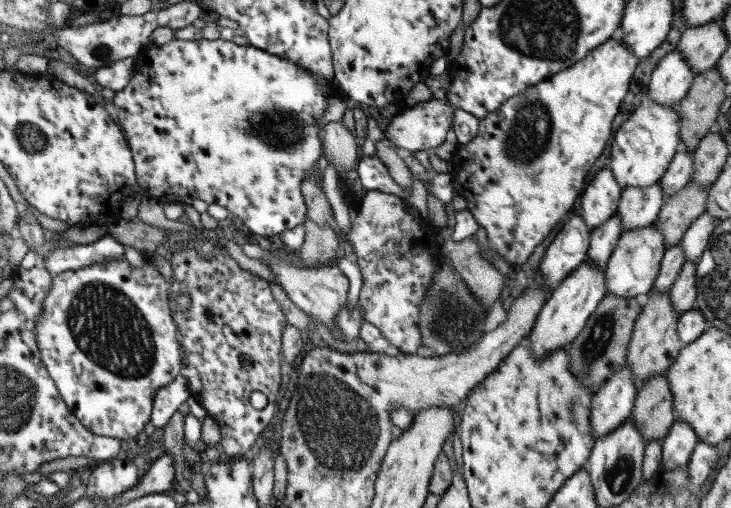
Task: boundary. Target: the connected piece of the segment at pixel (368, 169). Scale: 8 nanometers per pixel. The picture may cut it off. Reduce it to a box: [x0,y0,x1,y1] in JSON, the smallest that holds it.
[355,155,411,199]

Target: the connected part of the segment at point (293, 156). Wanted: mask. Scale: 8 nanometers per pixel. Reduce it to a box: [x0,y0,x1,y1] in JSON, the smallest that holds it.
[112,37,335,240]

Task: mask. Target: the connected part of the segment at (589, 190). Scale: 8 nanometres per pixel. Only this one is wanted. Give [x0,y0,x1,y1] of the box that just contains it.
[579,165,621,232]

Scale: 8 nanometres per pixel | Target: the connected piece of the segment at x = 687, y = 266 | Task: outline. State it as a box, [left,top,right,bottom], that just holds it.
[668,261,696,314]

